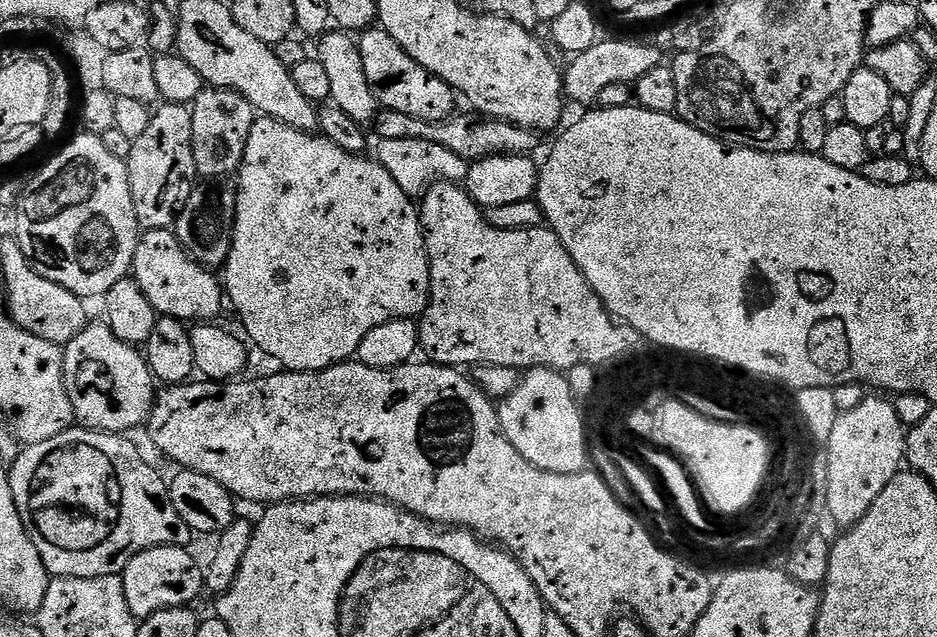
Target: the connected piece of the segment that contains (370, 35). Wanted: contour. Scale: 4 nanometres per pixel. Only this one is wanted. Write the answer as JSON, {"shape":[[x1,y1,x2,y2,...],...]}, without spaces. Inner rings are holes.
{"shape":[[373,26,358,36,360,53,362,54,362,70,366,70,366,82,370,82,370,90,374,94,377,105,381,109,398,114,410,114,410,118,418,118,422,122,442,122,457,111,458,94,445,80,430,74,390,34,379,26]]}

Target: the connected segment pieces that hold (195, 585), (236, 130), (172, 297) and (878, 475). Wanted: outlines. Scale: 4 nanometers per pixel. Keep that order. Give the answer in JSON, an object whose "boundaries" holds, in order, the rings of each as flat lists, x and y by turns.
{"boundaries":[[[158,546,147,548,134,557,122,573,126,590,126,606,130,606,130,615,137,621,144,621,148,616,156,614,168,607,192,606,205,591,205,569,196,565,188,548,174,546]],[[205,86,196,95,190,105,192,109,192,149,194,150,194,166,197,177,209,176,209,181,216,182,228,175,239,173,244,162,246,142,250,138,250,130,255,126,258,113,242,94,230,88,214,88]],[[149,228,134,250,131,279,138,282,157,317,173,316,185,322,212,322,226,308,222,280,211,268,204,268,178,242,172,228]],[[868,394,854,410,839,413,833,433,826,442,829,454,828,516,842,529,856,525,878,495,903,467,907,453,906,427,898,418,893,401,880,394]]]}

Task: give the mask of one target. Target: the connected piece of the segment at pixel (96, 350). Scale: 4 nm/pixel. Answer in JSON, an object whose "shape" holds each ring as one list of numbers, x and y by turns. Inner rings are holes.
{"shape":[[89,322,84,325,84,328,70,341,69,344,63,345,64,349,64,381,66,382,66,394,70,398,70,406,74,406,74,414,77,421,85,428,94,428,98,432,114,432,117,434,131,433,131,428,143,429,147,425,148,418,152,414,152,405,158,395,158,384,154,379,152,372,148,368,148,362,145,353,139,347,127,344,119,340,117,336,109,330,107,323]]}

